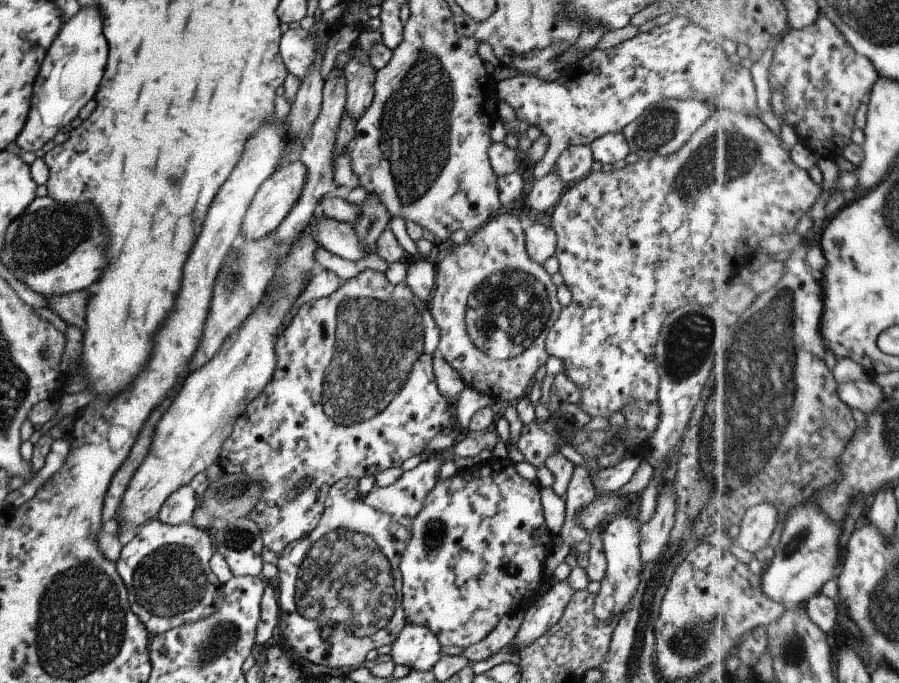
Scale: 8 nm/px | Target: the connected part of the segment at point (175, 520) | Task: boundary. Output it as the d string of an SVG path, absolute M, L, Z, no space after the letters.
M194 484L185 485L172 492L159 508L156 519L171 526L189 522L197 505L193 487Z

